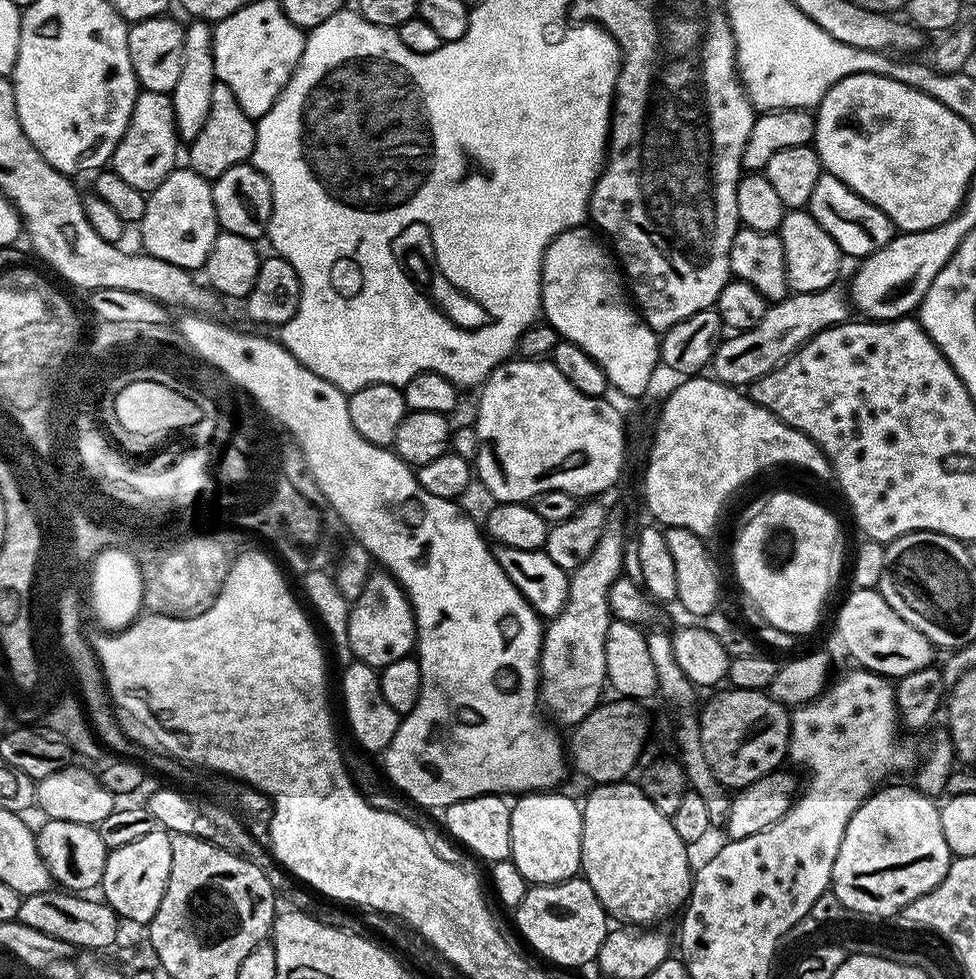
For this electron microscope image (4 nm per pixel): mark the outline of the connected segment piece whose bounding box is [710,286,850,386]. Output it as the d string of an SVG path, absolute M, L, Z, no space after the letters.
M833 286L821 292L798 292L782 300L769 303L766 314L758 326L745 332L738 332L721 339L712 355L710 372L715 379L733 386L747 386L758 378L772 372L782 361L793 356L814 334L832 328L849 319L850 300L840 286Z

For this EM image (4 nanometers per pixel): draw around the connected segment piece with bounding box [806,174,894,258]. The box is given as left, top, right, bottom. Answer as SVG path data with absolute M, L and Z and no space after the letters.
M820 175L818 183L814 186L814 194L810 194L810 202L806 208L818 222L818 226L822 226L822 230L826 230L826 234L834 238L834 242L840 247L845 257L869 256L882 250L882 246L892 241L894 235L892 219L882 210L878 210L878 206L866 202L866 198L850 190L850 186L843 184L836 176Z

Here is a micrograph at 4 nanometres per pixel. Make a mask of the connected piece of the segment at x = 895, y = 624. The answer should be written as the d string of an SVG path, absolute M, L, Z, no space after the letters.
M856 588L853 593L844 600L844 612L836 616L836 632L859 667L877 672L880 676L899 678L933 663L933 644L919 635L916 629L909 628L907 622L885 604L876 588Z

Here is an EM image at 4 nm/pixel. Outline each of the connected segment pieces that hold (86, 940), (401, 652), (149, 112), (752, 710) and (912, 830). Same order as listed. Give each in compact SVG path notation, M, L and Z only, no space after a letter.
M64 890L30 894L21 899L16 919L42 934L50 934L50 938L58 938L62 942L72 944L78 950L108 947L111 949L117 943L116 935L120 932L122 921L103 899L88 899L92 898L84 894L69 894Z
M383 570L373 571L362 586L362 594L358 594L358 598L351 601L350 609L351 612L348 616L349 645L352 648L353 657L359 663L368 664L370 667L379 670L390 662L398 662L415 649L416 615L412 612L412 604L408 600L407 592L387 572Z
M137 91L130 122L118 142L110 161L111 171L123 178L134 190L149 193L155 190L177 167L176 151L182 141L176 135L176 119L171 95L167 92Z
M729 687L727 691L712 694L717 696L710 697L699 709L701 742L706 762L721 785L728 790L739 790L758 782L758 778L769 776L783 765L780 763L785 763L792 718L789 709L779 704L767 691L742 690L734 687Z
M904 784L881 787L865 800L850 818L842 846L838 846L838 858L834 858L830 891L841 899L849 913L860 916L892 916L903 913L904 907L934 890L946 870L952 865L953 855L946 846L946 834L942 834L942 818L937 801L924 795L919 788Z

